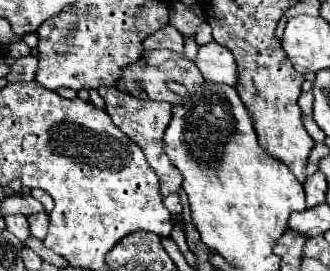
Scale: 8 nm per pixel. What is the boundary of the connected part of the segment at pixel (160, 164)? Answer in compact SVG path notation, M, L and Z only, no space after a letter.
M101 86L99 94L105 100L105 110L111 116L113 124L117 128L121 128L133 142L139 142L139 146L143 148L143 152L147 156L147 162L151 164L151 168L159 176L161 194L167 196L171 192L177 192L181 188L183 176L179 174L179 170L175 170L175 166L171 164L171 160L167 158L167 154L163 150L163 132L165 132L165 128L167 128L167 124L171 120L171 104L153 102L153 100L137 100L137 98L117 90L115 86Z

